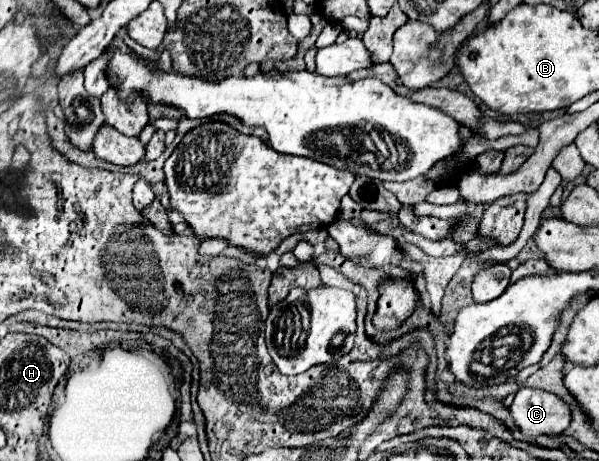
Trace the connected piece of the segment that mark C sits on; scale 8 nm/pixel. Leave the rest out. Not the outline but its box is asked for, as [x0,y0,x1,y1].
[510,387,570,437]

